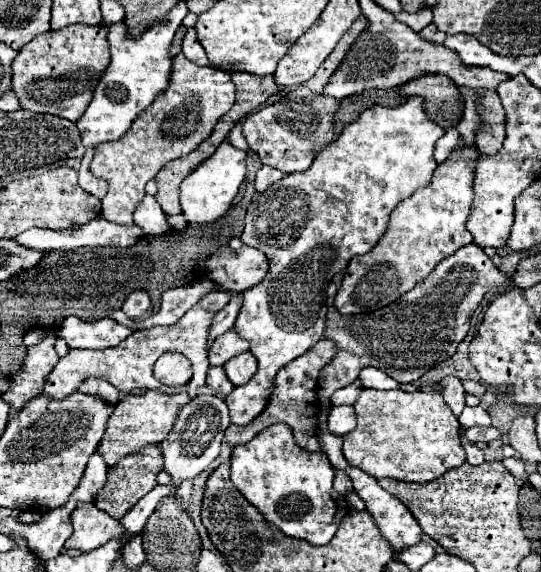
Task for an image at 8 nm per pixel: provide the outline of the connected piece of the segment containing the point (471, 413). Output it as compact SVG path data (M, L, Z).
M478 405L478 407L464 407L464 411L458 417L462 427L474 427L474 425L490 425L488 413Z

